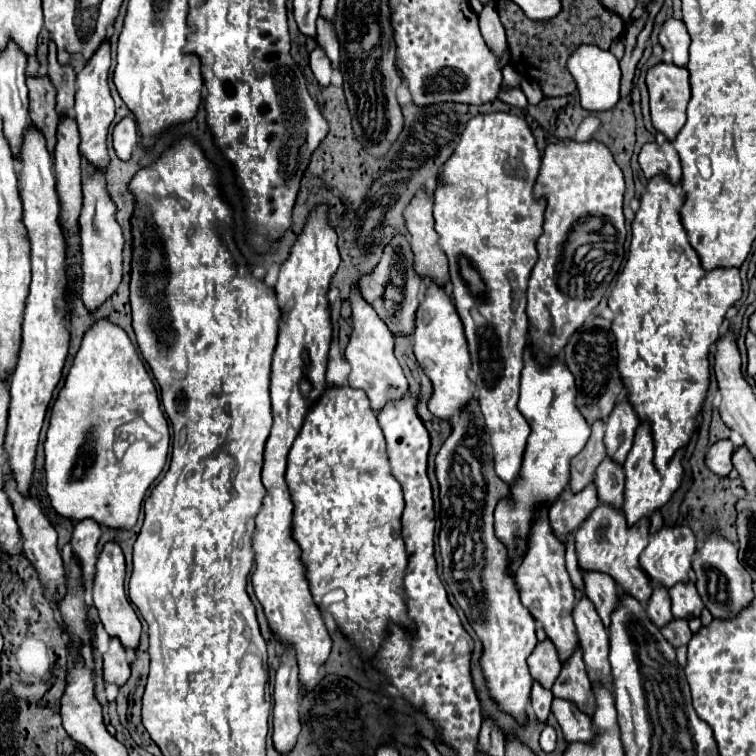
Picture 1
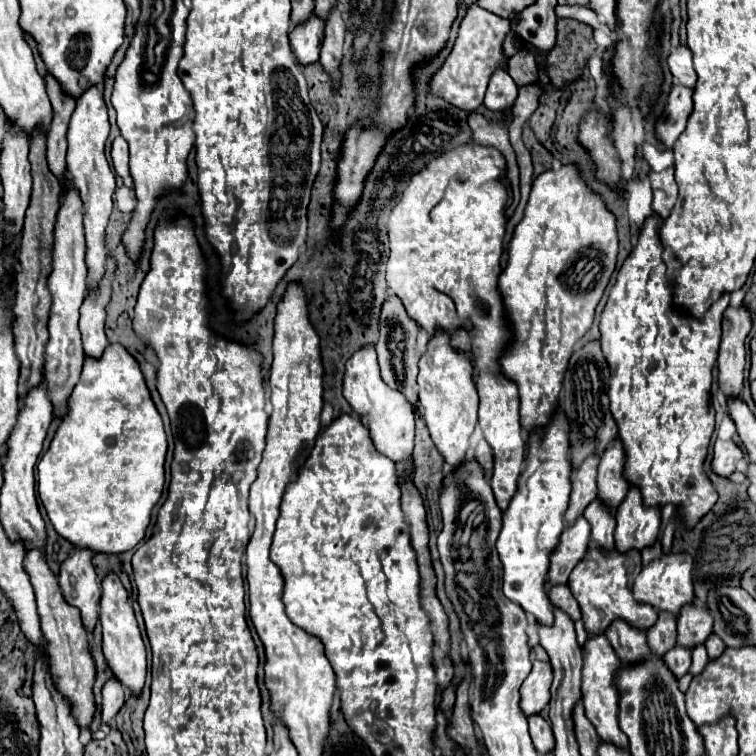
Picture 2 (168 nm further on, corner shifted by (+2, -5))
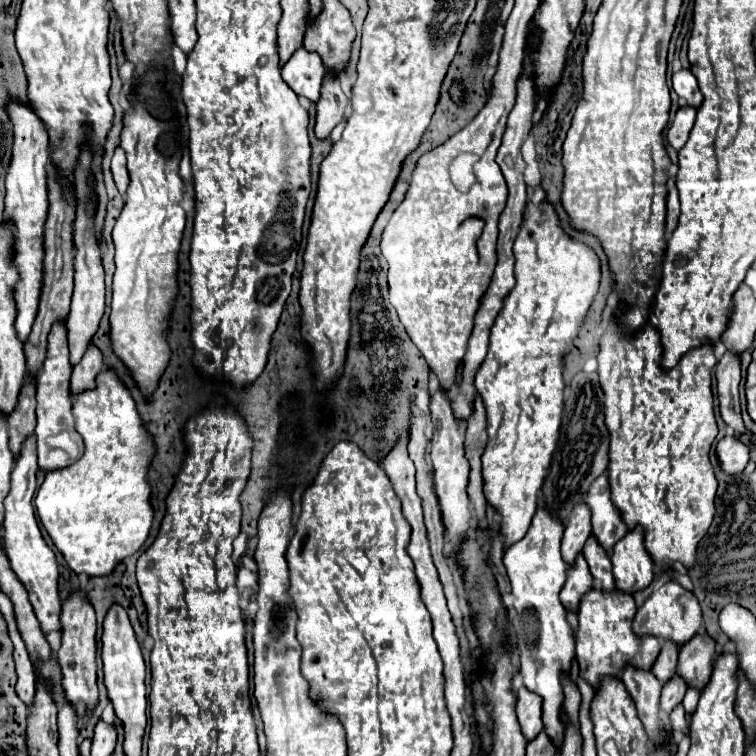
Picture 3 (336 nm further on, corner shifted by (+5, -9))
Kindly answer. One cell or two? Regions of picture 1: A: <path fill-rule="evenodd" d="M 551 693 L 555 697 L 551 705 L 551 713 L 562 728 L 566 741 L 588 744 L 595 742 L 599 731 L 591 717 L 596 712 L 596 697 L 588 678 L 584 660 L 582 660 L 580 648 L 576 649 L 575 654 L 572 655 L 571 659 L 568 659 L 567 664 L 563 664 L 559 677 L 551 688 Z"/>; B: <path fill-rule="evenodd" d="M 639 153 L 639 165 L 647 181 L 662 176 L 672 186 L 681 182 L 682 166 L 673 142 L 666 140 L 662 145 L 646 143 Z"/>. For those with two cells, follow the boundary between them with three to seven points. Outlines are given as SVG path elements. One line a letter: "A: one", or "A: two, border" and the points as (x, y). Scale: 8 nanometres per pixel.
A: two, border (555, 698), (563, 698), (571, 702), (590, 718)
B: one

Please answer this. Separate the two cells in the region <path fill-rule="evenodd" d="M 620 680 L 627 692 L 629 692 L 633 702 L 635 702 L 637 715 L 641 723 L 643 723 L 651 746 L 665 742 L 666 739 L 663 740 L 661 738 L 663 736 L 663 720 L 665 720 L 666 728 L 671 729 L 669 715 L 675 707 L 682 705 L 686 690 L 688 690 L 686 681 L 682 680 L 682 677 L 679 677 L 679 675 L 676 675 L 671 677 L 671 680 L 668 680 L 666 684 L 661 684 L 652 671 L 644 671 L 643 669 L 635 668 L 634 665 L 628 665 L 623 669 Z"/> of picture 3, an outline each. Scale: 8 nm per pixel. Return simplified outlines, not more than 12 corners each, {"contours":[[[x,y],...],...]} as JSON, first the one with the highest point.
{"contours":[[[628,665],[620,677],[635,702],[651,746],[665,742],[661,684],[652,671]],[[679,675],[663,685],[660,709],[669,716],[682,705],[686,681]]]}

